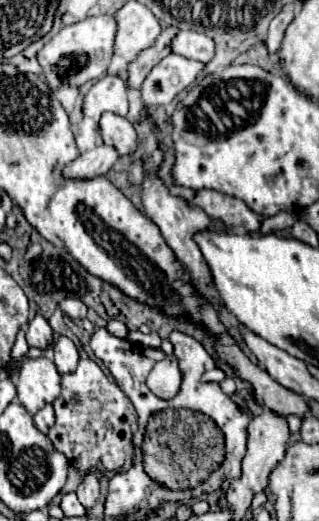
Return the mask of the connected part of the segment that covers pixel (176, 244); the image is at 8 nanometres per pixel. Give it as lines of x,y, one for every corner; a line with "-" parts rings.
156,146
156,148
146,156
146,160
144,160
144,180
142,180
142,186
140,186
144,214
160,228
160,232
162,232
166,244
172,248
174,256
176,256
182,264
186,264
186,266
192,270
192,274
194,274
200,282
210,284
210,282
212,282
210,270
208,270
208,266
206,266
206,262
204,262
204,258
202,258
200,248
198,248
196,242
192,240
192,236
194,236
198,230
204,230
204,228
210,226
210,218
206,216
206,212
204,212
202,208
190,204
190,202
184,200
184,198
178,198
178,196
172,196
172,194
170,194
168,186
166,186
164,180
158,176
158,170
160,170
160,166
162,166
162,162
164,162
164,154
166,154
164,146

